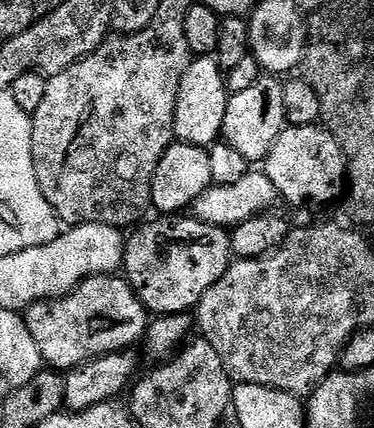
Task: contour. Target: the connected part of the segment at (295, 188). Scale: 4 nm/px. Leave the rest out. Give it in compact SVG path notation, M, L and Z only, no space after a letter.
M320 124L286 127L265 156L263 171L275 185L278 198L294 205L297 211L314 211L320 205L329 205L336 197L338 200L347 188L345 156L341 144Z

